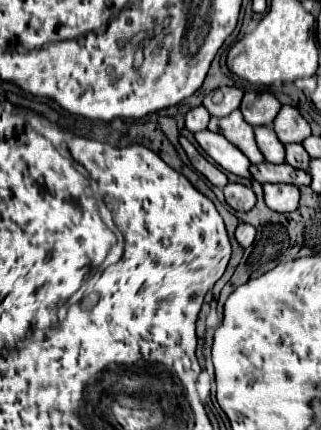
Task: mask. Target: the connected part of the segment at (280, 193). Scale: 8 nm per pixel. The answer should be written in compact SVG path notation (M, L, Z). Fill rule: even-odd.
M265 184L265 200L271 210L279 210L283 214L297 210L299 206L299 188L297 186L275 186Z

